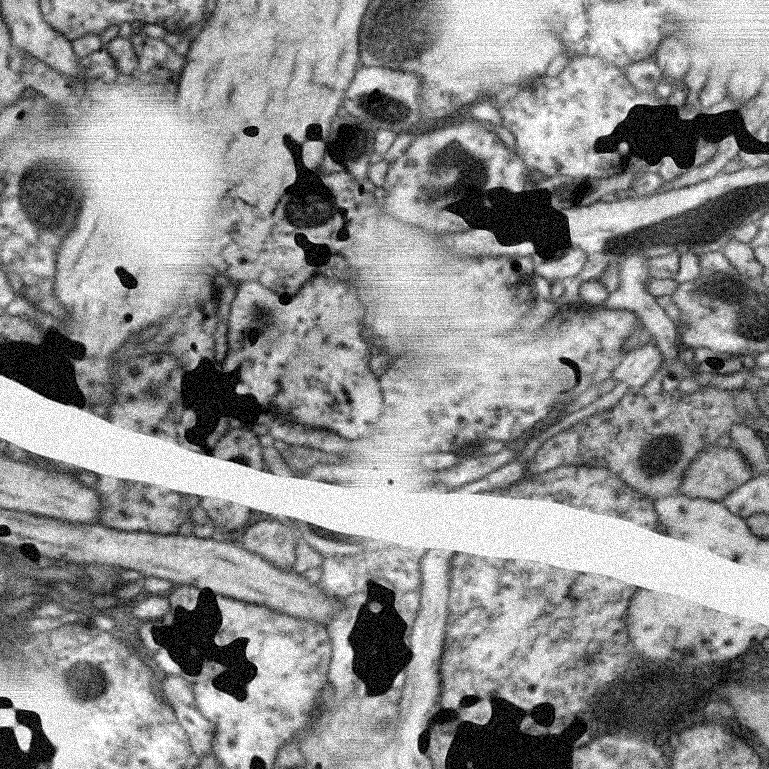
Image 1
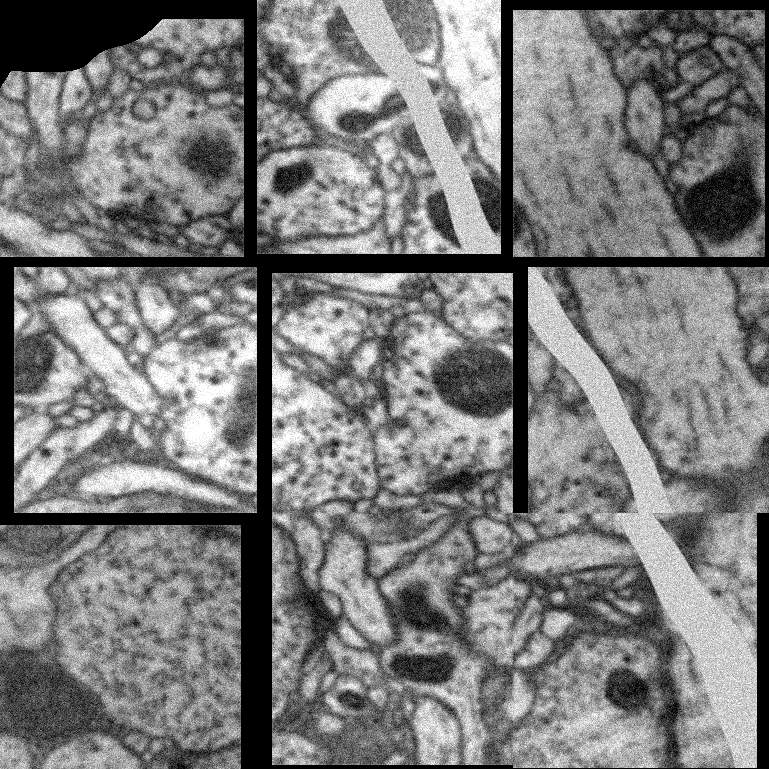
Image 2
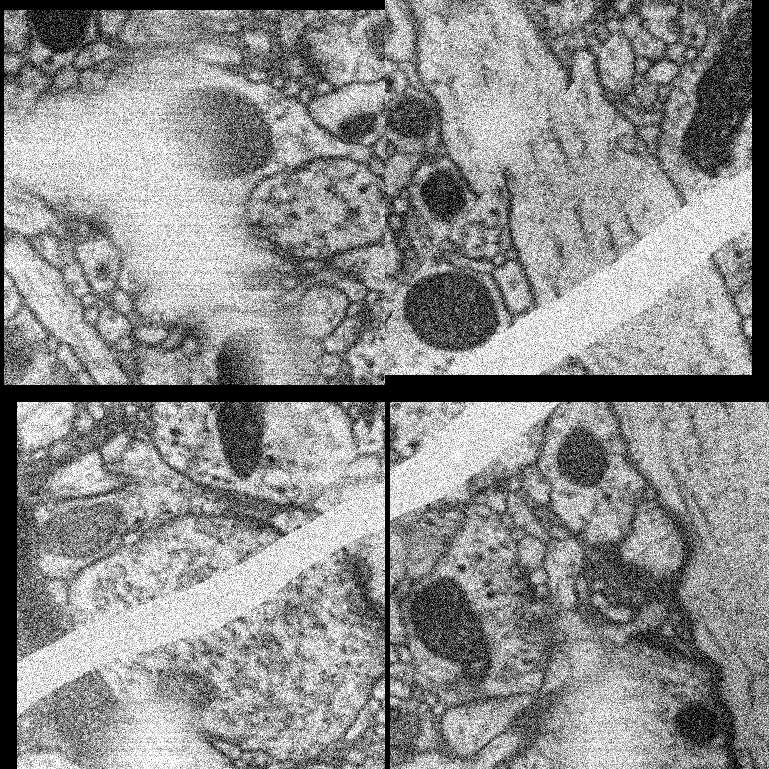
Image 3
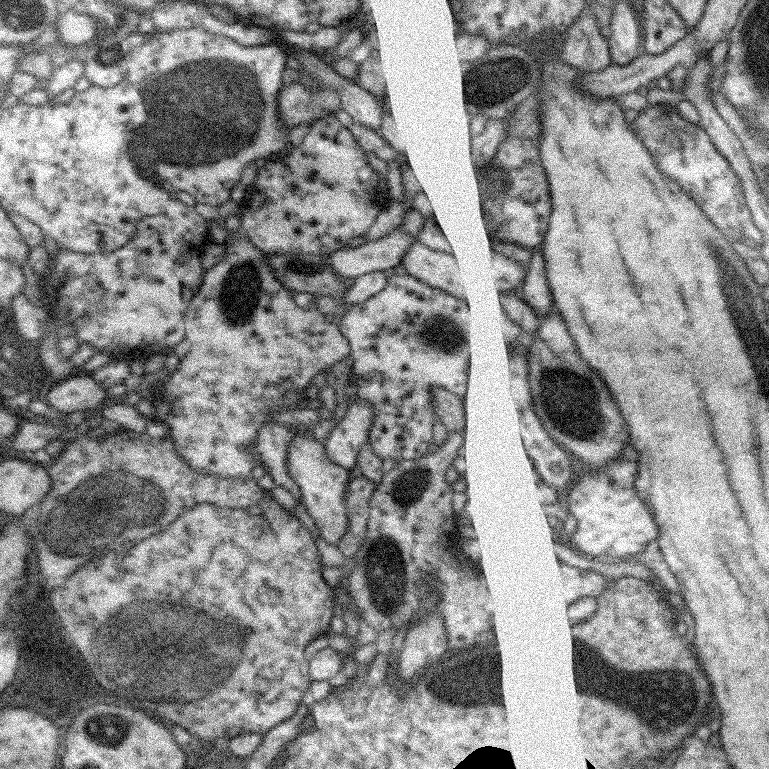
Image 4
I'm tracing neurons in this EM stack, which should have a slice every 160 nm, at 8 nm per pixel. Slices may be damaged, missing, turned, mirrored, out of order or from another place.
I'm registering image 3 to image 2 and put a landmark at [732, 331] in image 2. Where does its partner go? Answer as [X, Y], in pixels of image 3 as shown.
[715, 324]

